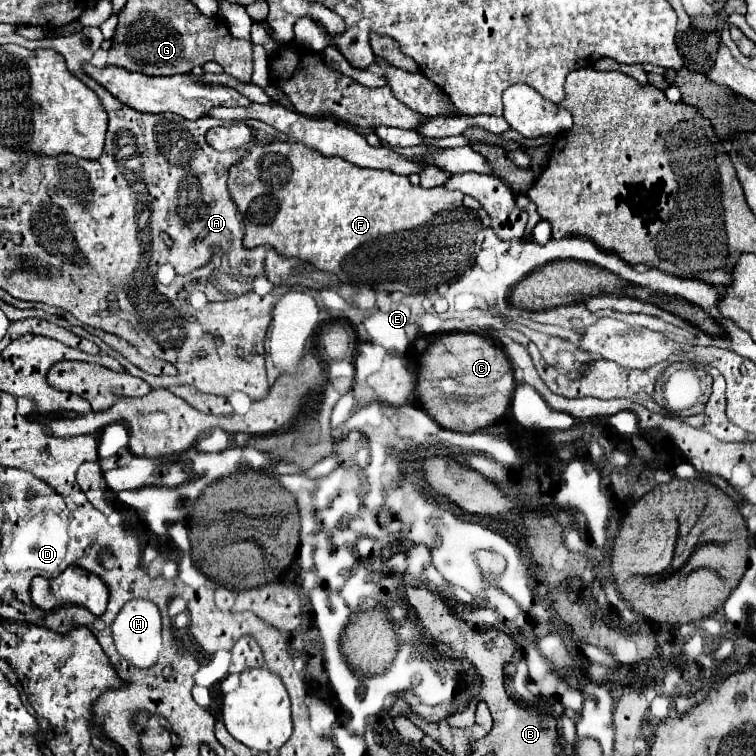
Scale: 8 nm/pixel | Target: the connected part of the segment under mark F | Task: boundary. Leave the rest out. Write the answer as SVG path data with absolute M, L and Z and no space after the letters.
M246 124L212 128L206 134L206 140L218 152L246 148L244 160L236 162L228 172L228 192L246 226L244 248L270 246L280 256L300 258L322 272L336 274L340 282L356 286L364 282L364 286L370 288L414 294L460 278L466 268L470 268L470 260L474 264L484 242L484 226L476 210L466 210L462 204L464 194L458 190L412 186L408 176L392 170L360 168L340 156L322 156L296 142L258 142L252 128Z

